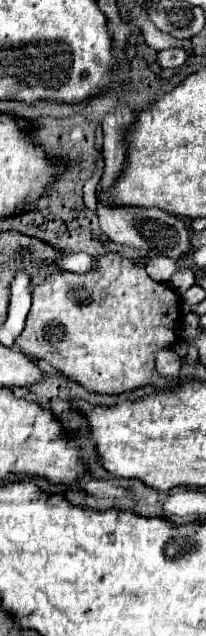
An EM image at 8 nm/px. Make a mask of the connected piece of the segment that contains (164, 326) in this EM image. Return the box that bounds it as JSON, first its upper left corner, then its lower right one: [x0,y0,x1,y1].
[16,254,182,396]

